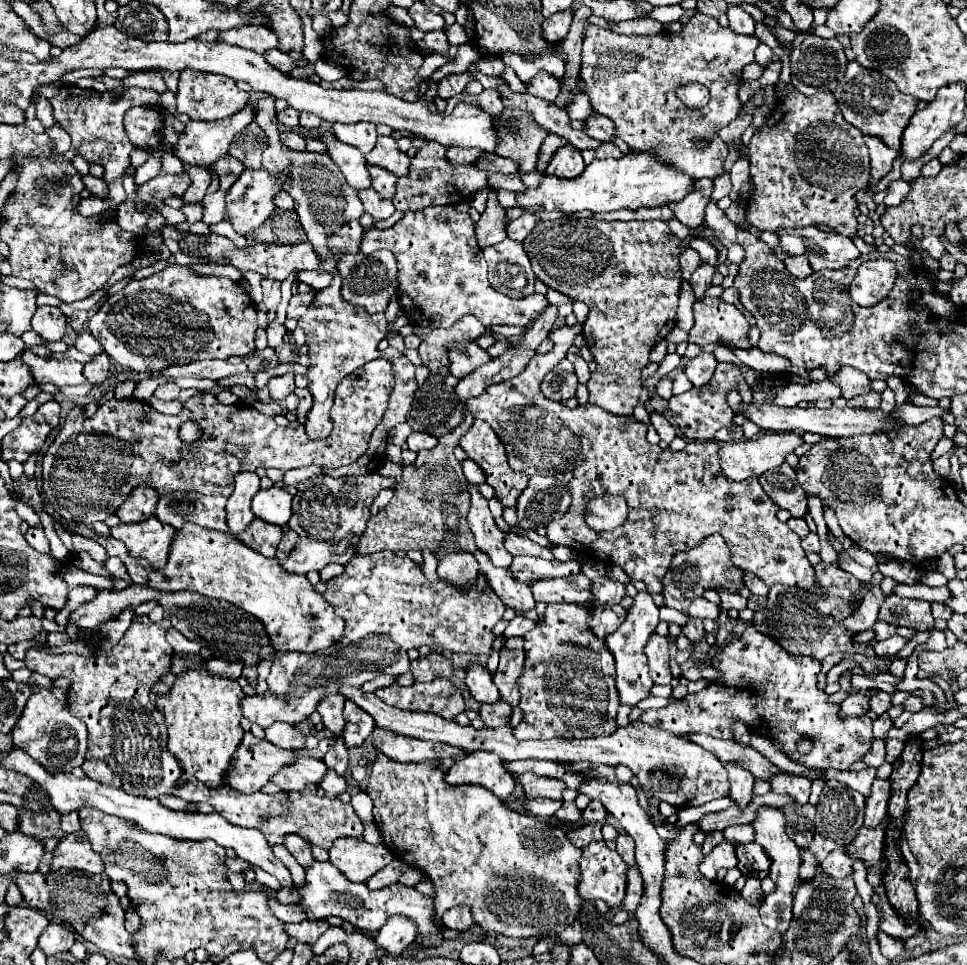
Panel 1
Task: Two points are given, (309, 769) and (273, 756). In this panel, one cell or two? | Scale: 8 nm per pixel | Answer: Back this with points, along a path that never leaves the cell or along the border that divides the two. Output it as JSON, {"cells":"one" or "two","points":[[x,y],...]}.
{"cells":"two","points":[[271,782],[272,778],[276,777],[276,774],[281,773],[288,766],[295,765],[303,757],[315,758],[317,761],[323,760]]}

